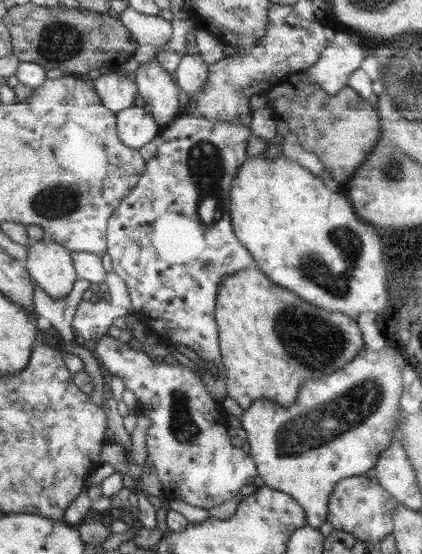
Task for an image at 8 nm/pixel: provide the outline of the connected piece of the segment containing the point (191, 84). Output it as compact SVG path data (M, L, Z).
M185 54L181 57L178 70L173 74L180 89L195 101L207 83L210 64L199 54Z

